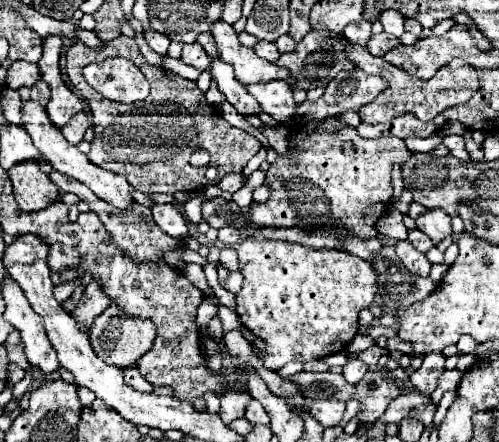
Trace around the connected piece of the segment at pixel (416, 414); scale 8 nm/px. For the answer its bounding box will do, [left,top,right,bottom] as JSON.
[410,403,436,425]

